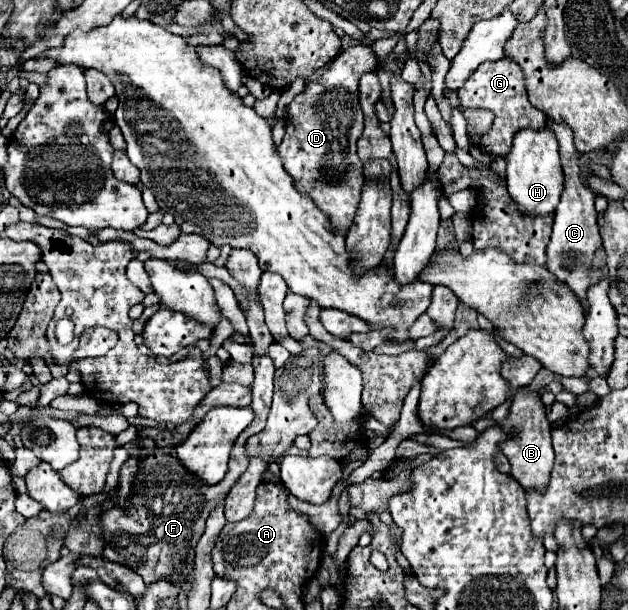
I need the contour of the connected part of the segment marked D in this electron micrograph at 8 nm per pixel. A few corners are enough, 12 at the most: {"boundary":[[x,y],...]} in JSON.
{"boundary":[[342,50],[284,116],[296,188],[342,234],[364,184],[358,82],[384,62]]}

